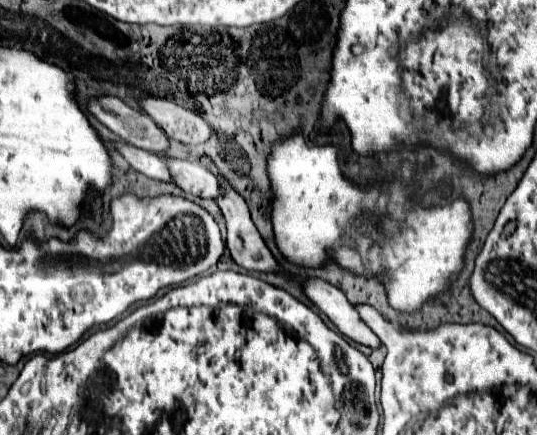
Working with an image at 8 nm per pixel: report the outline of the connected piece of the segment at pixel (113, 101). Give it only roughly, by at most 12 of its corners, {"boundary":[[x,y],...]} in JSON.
{"boundary":[[101,95],[87,111],[125,143],[157,155],[167,135],[149,115]]}

